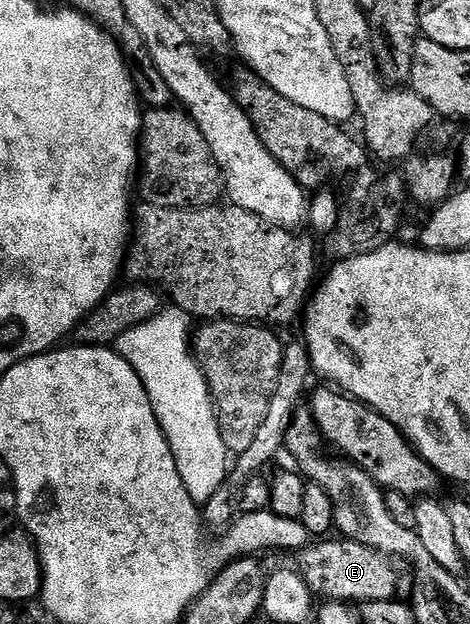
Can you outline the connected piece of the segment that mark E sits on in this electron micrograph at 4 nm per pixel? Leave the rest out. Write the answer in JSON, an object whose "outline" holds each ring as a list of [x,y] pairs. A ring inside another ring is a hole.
{"outline":[[[336,538],[310,542],[308,547],[296,552],[296,570],[314,596],[325,601],[352,601],[357,605],[385,599],[396,600],[399,594],[397,571],[393,568],[394,560],[388,555],[382,555],[380,551],[372,551],[353,539]]]}

